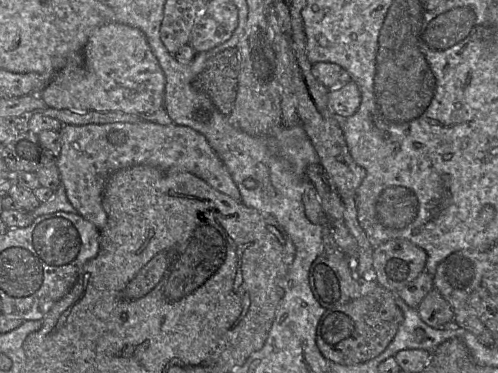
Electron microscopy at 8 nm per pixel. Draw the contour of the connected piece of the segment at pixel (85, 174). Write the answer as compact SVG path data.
M149 121L114 122L107 124L63 125L59 130L61 150L55 158L61 185L77 213L101 230L107 222L103 194L109 177L116 171L135 165L149 165L165 172L187 172L198 176L216 190L240 201L241 195L225 164L207 139L191 127L171 123L161 125Z

